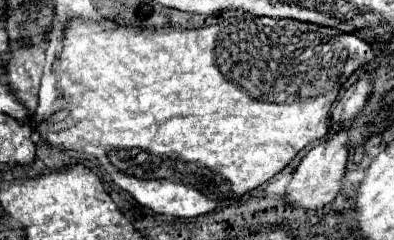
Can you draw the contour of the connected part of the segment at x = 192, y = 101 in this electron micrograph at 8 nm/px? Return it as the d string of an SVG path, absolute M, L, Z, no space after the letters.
M242 16L228 18L214 26L204 28L134 28L124 22L90 22L82 18L68 18L64 28L62 52L56 58L54 74L58 82L58 92L66 98L66 118L52 120L50 132L54 130L60 136L60 144L68 150L84 150L100 160L112 180L126 192L130 192L142 206L154 210L156 214L194 218L212 212L218 206L232 204L246 192L262 186L280 170L284 170L292 158L310 142L320 140L328 134L330 128L330 110L332 102L336 102L342 90L342 78L348 80L356 70L366 68L374 62L372 48L362 42L356 34L340 34L334 28L280 20L280 18L264 18L264 16Z

